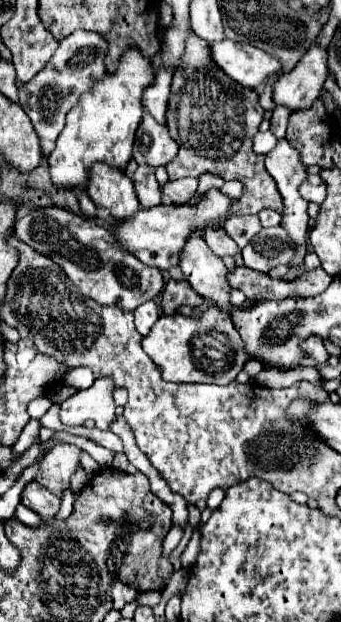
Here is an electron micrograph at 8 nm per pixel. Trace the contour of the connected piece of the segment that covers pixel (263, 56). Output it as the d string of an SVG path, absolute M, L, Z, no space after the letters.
M224 39L224 41L212 43L210 49L212 49L214 61L218 63L218 67L222 67L226 75L234 77L244 87L256 89L270 75L282 73L280 59L252 45Z

